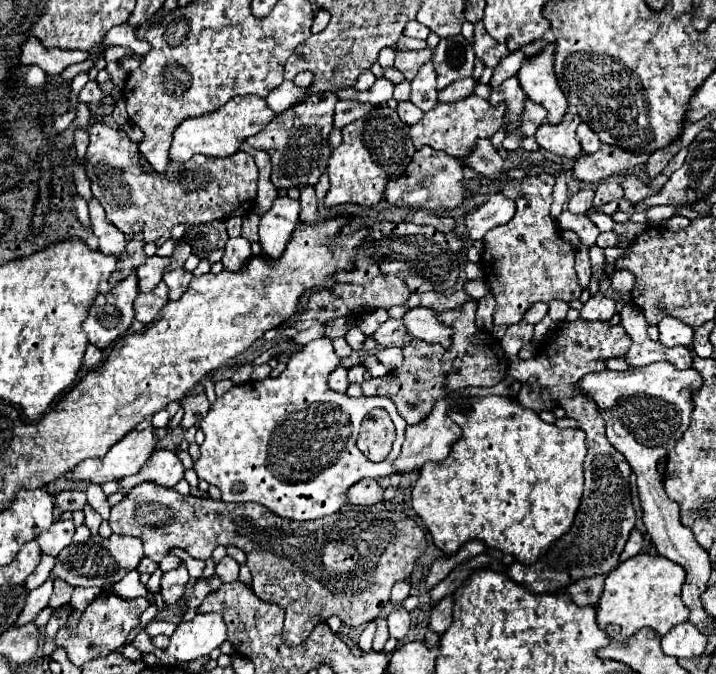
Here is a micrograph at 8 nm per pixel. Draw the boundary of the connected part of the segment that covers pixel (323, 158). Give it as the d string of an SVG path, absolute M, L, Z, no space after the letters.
M333 91L317 93L303 103L303 115L295 115L289 129L279 127L277 119L273 119L261 133L247 139L247 143L253 149L269 153L273 163L271 181L277 189L289 189L289 187L303 189L307 185L315 187L319 183L321 175L327 171L327 159L333 153L333 147L327 141L333 129L333 109L337 101L339 99Z

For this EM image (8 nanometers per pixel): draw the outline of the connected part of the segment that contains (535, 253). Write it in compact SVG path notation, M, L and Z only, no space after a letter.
M543 173L543 175L531 175L523 181L509 181L503 185L503 195L511 197L517 205L517 211L513 215L513 219L507 223L507 225L497 225L493 227L485 239L483 239L483 257L481 257L481 267L485 271L485 277L487 277L487 283L489 283L489 289L497 301L495 305L495 313L493 313L493 321L495 325L515 325L523 319L525 311L537 303L537 301L553 301L553 299L559 299L559 301L573 301L573 299L579 299L581 295L581 287L577 283L577 273L575 273L575 249L565 243L559 235L559 229L555 225L555 221L551 219L549 215L549 207L553 203L553 185L555 185L555 177Z

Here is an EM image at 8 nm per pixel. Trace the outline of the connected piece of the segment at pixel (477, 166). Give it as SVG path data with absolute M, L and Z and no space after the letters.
M489 139L477 141L477 147L473 149L473 153L463 163L467 167L475 169L481 177L485 177L489 181L501 179L501 175L507 171L501 155L497 153L497 149L491 145Z

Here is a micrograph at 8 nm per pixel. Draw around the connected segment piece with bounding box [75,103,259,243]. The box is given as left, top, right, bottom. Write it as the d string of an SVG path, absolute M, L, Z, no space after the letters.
M85 103L77 105L75 123L91 133L91 143L87 147L89 165L85 171L91 181L93 197L103 205L107 221L125 233L127 241L141 233L143 241L151 243L175 225L223 221L233 213L243 215L253 209L259 169L245 151L237 151L225 159L197 155L185 163L171 161L167 173L147 173L141 169L139 157L129 157L129 153L139 153L139 143L131 141L121 129L91 123L91 113Z

